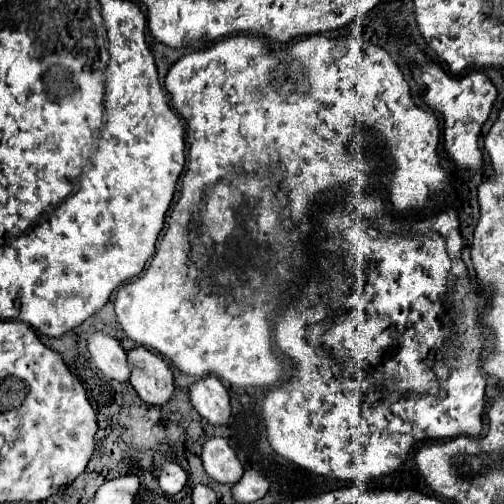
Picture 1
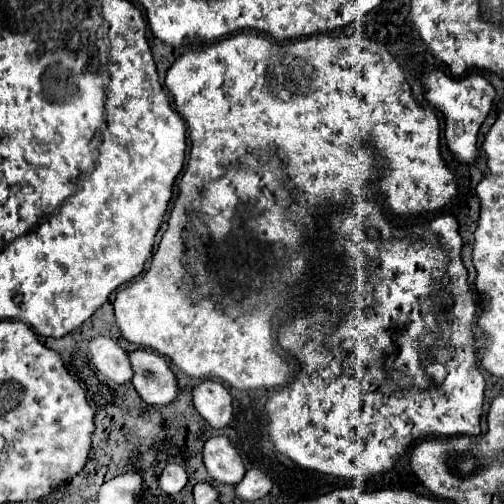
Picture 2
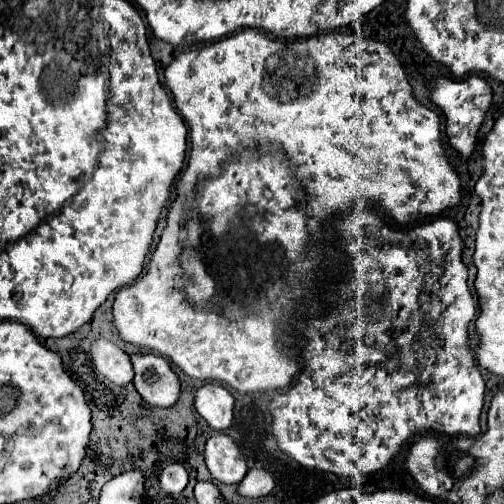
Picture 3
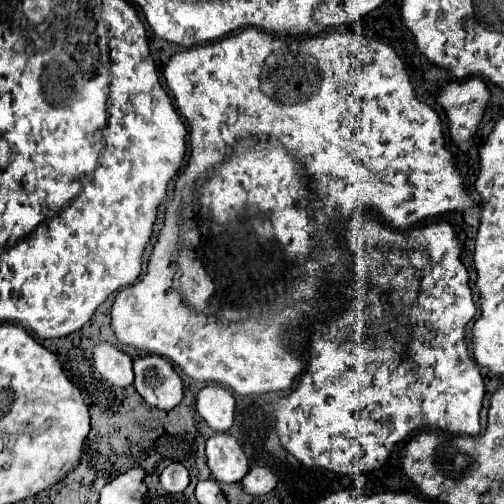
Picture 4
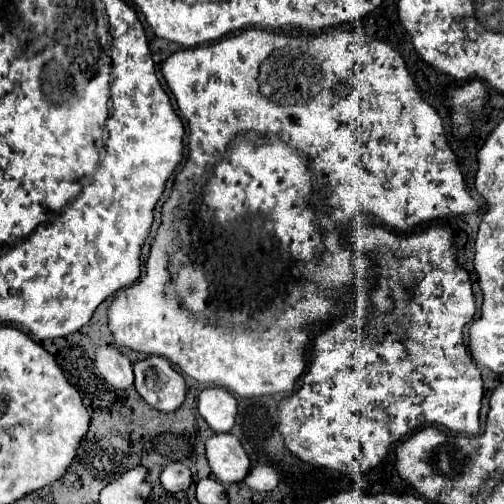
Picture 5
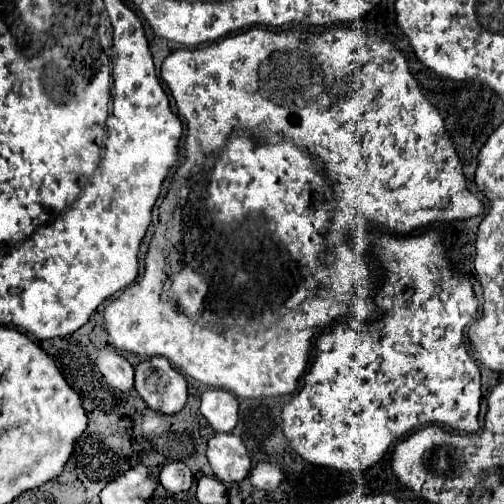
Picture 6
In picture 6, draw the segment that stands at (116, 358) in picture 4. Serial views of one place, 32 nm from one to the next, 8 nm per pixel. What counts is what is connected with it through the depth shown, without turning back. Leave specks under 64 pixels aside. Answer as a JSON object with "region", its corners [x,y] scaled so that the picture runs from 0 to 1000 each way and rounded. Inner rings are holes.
{"region":[[[198,694],[194,734],[222,770],[238,778],[258,778],[266,770],[266,730],[246,706],[230,702],[226,694]]]}

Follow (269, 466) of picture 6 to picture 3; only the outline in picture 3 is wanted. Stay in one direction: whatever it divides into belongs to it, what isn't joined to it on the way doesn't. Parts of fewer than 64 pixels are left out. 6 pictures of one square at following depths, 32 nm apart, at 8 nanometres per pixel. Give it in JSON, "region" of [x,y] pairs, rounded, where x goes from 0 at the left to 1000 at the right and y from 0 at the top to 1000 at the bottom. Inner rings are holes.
{"region":[[[500,929],[476,956],[472,976],[492,988],[516,988],[516,984],[528,984],[540,968],[544,968],[540,940],[524,929]]]}

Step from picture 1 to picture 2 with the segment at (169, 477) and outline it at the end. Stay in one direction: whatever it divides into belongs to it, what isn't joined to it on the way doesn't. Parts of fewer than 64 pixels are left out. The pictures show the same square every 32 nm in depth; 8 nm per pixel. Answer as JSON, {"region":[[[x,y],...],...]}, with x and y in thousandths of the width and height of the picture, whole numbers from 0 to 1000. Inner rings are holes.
{"region":[[[333,921],[321,940],[317,940],[317,968],[329,976],[329,980],[353,980],[369,956],[373,956],[373,944],[369,944],[369,933],[357,925],[357,921]]]}

